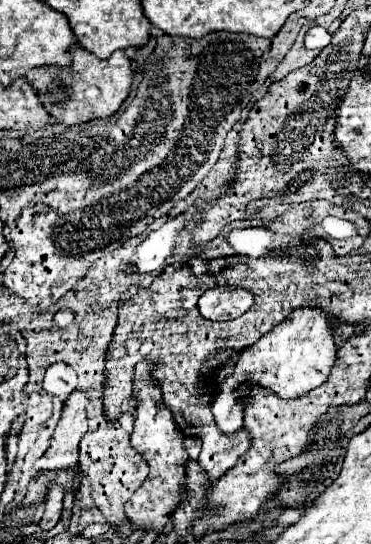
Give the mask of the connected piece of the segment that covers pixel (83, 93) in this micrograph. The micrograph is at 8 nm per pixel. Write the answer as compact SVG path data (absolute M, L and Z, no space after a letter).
M79 44L71 48L73 62L67 68L31 68L27 72L27 82L35 88L43 108L53 114L53 118L61 124L83 124L95 118L111 116L119 110L121 102L127 98L131 90L131 64L123 50L115 50L109 58L99 60Z

